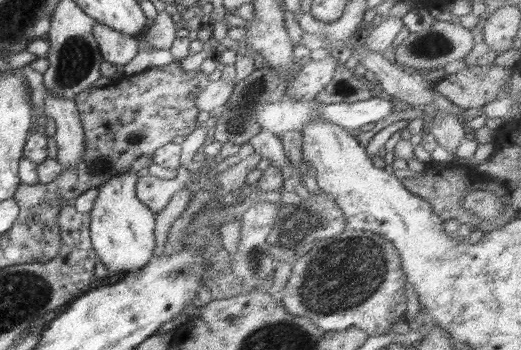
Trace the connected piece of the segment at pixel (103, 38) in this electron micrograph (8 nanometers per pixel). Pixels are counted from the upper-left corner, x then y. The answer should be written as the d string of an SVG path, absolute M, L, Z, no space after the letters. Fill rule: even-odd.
M96 22L93 32L102 60L117 66L119 70L124 70L124 66L140 51L136 38L121 34L104 24Z

